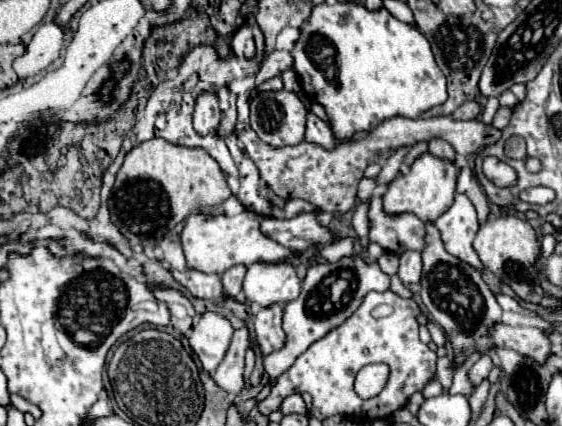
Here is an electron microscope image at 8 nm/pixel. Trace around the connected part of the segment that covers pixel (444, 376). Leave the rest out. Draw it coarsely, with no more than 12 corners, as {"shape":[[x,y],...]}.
{"shape":[[439,358],[435,378],[449,390],[453,382],[451,360]]}

